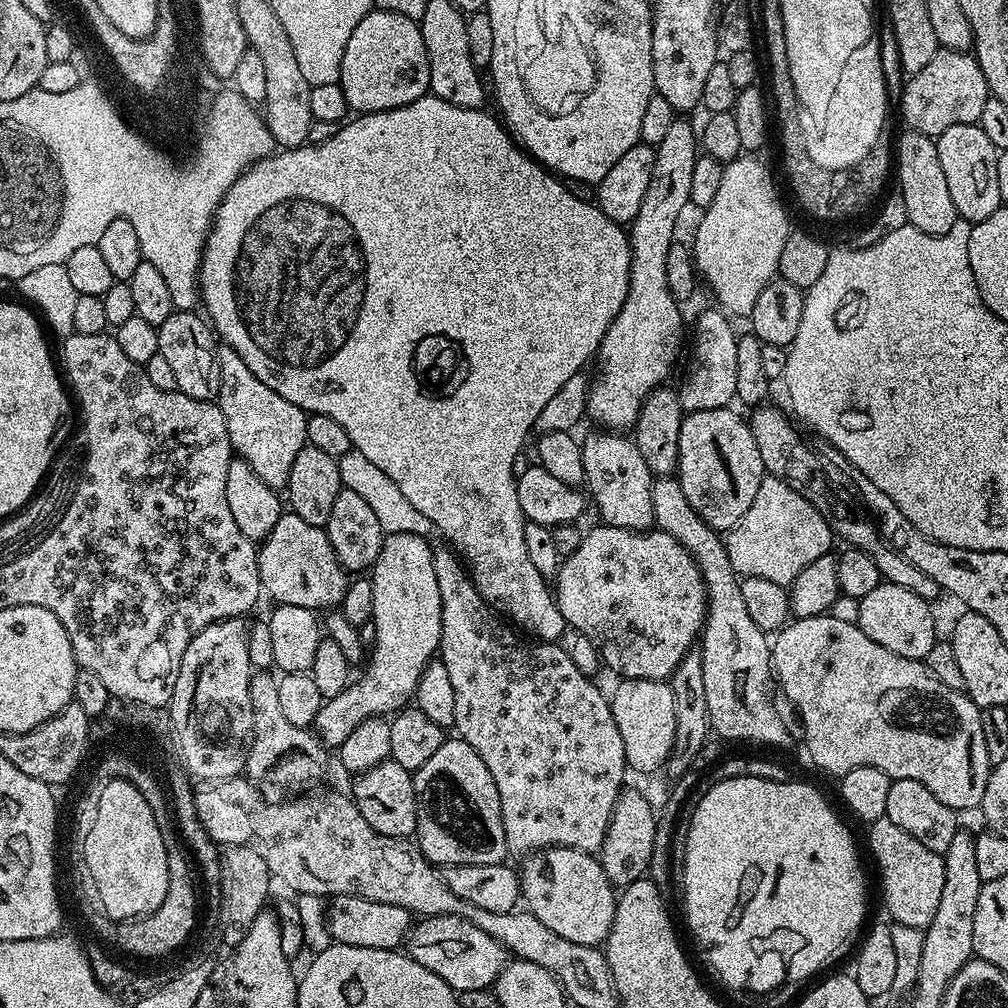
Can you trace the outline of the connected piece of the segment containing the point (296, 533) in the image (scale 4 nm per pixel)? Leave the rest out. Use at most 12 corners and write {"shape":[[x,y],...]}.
{"shape":[[281,511],[259,545],[276,604],[332,610],[349,573],[324,528]]}

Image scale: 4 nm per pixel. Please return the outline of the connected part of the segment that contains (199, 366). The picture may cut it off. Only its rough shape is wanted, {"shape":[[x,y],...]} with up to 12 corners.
{"shape":[[174,310],[158,352],[178,390],[215,401],[217,341],[203,315]]}

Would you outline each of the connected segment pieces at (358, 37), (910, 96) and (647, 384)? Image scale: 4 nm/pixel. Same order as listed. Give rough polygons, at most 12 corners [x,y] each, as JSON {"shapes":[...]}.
{"shapes":[[[368,12],[339,86],[360,114],[429,91],[419,23]],[[941,48],[903,81],[909,129],[979,124],[990,99],[975,55]],[[698,132],[655,145],[632,219],[630,286],[596,351],[587,419],[633,427],[685,343],[666,250]]]}

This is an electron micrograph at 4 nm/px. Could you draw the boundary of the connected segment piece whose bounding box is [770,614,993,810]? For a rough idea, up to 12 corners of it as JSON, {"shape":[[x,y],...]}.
{"shape":[[830,614],[770,644],[808,756],[979,809],[981,709]]}

